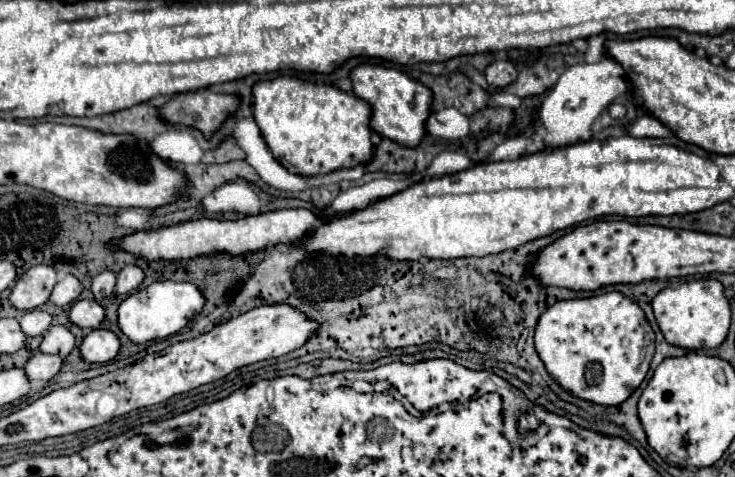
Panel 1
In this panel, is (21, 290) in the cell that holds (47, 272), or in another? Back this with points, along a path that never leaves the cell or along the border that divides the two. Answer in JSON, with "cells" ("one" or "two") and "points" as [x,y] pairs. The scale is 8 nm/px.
{"cells":"one","points":[[35,284]]}

